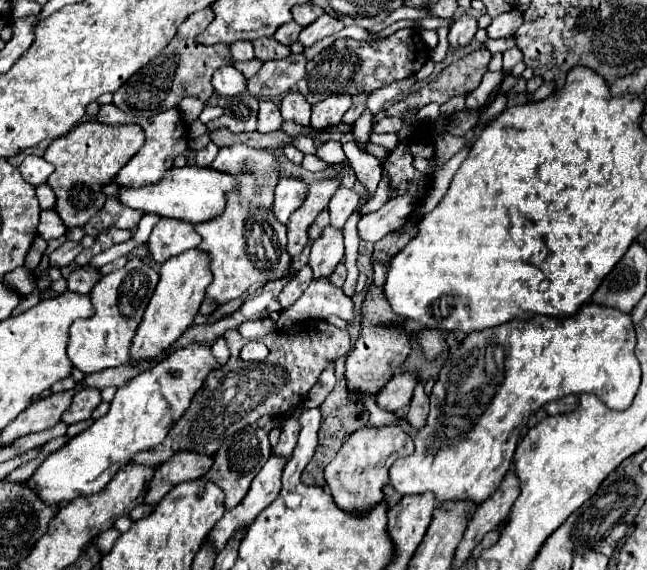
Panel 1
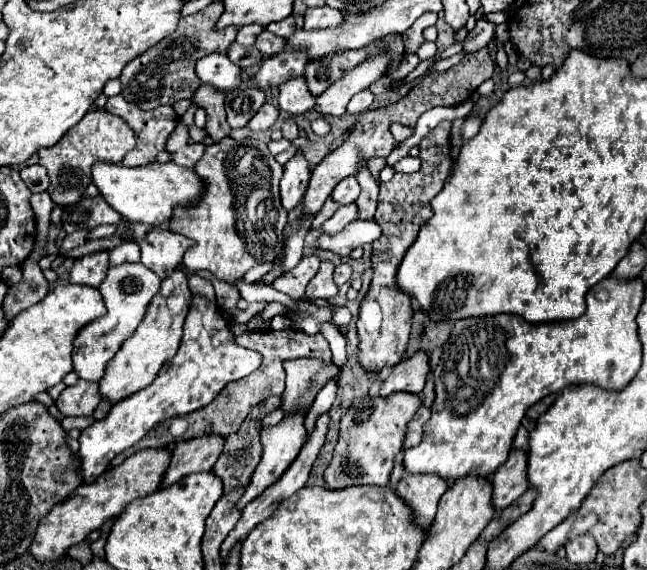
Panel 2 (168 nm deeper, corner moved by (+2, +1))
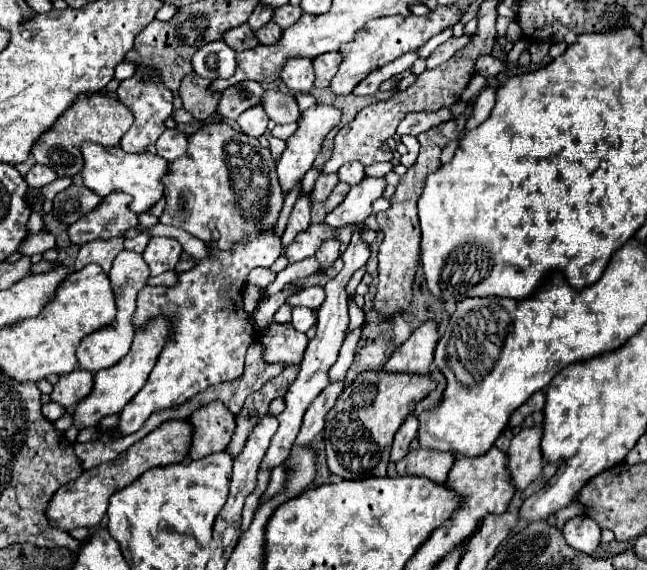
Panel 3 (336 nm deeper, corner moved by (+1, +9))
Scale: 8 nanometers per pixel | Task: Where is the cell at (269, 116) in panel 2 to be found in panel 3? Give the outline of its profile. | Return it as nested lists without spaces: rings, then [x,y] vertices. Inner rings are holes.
[[[256,105],[256,107],[248,109],[248,111],[244,111],[244,113],[236,119],[236,123],[240,125],[240,131],[242,131],[244,135],[248,135],[248,137],[260,137],[260,135],[264,135],[264,131],[266,131],[268,115],[264,113],[264,109],[262,109],[260,105]]]

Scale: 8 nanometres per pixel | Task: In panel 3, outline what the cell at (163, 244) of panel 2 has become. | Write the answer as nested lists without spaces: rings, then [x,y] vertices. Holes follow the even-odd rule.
[[[152,237],[142,257],[150,267],[150,275],[160,275],[164,271],[174,269],[174,265],[180,261],[180,253],[182,253],[182,247],[176,239]]]

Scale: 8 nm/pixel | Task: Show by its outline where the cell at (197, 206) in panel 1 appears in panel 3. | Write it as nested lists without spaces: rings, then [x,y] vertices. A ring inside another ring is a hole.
[[[96,143],[80,145],[80,153],[84,157],[84,165],[80,171],[82,183],[100,197],[110,195],[112,191],[122,191],[132,195],[130,209],[134,213],[148,211],[162,197],[162,175],[168,171],[168,161],[148,151],[144,153],[124,153],[120,147],[102,147]]]

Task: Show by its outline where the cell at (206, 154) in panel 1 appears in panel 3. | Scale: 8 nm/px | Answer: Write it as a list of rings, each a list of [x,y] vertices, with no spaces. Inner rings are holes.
[[[166,129],[156,141],[158,155],[166,161],[174,161],[182,157],[186,153],[186,145],[188,145],[188,137],[178,129]]]

